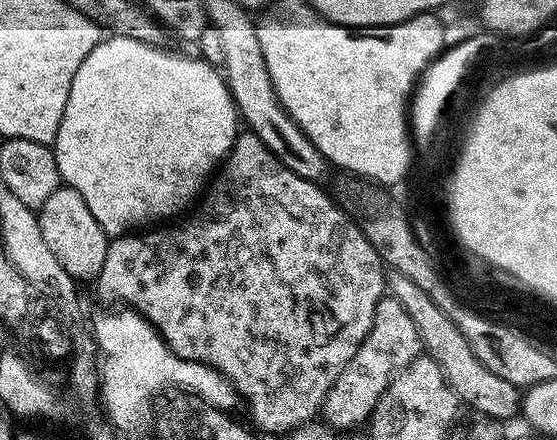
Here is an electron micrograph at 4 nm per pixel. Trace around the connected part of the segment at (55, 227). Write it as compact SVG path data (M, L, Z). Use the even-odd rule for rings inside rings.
M68 187L56 189L54 193L47 195L47 203L43 203L40 209L36 210L36 214L43 240L63 269L76 279L96 279L103 267L103 259L107 259L110 238L106 237L103 227L95 223L95 215L87 211L83 195Z

